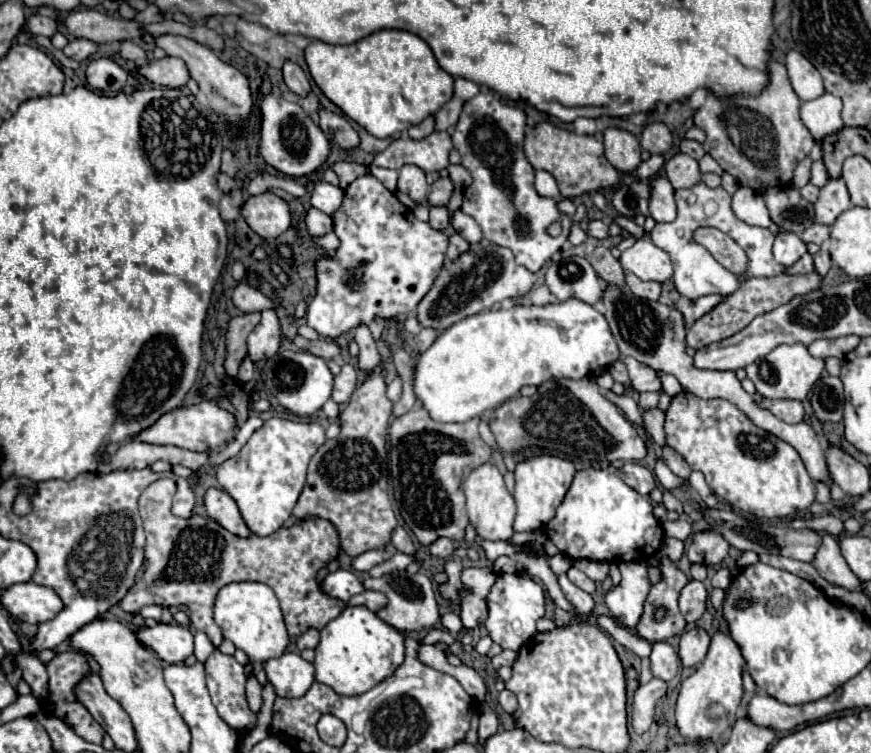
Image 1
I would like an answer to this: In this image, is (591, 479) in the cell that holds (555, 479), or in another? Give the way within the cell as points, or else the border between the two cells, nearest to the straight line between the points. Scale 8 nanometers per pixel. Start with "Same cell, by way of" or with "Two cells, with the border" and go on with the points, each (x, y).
Two cells, with the border (543, 532), (545, 526), (556, 516), (558, 505), (561, 505), (565, 499), (578, 468)

